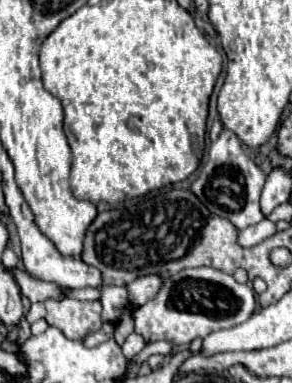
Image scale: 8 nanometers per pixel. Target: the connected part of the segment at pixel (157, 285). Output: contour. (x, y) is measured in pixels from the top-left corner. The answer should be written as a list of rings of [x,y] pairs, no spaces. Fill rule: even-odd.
[[[145,275],[145,277],[139,277],[135,281],[131,281],[127,285],[129,289],[129,301],[133,305],[143,305],[147,301],[151,301],[159,289],[163,287],[163,279],[159,275]]]

